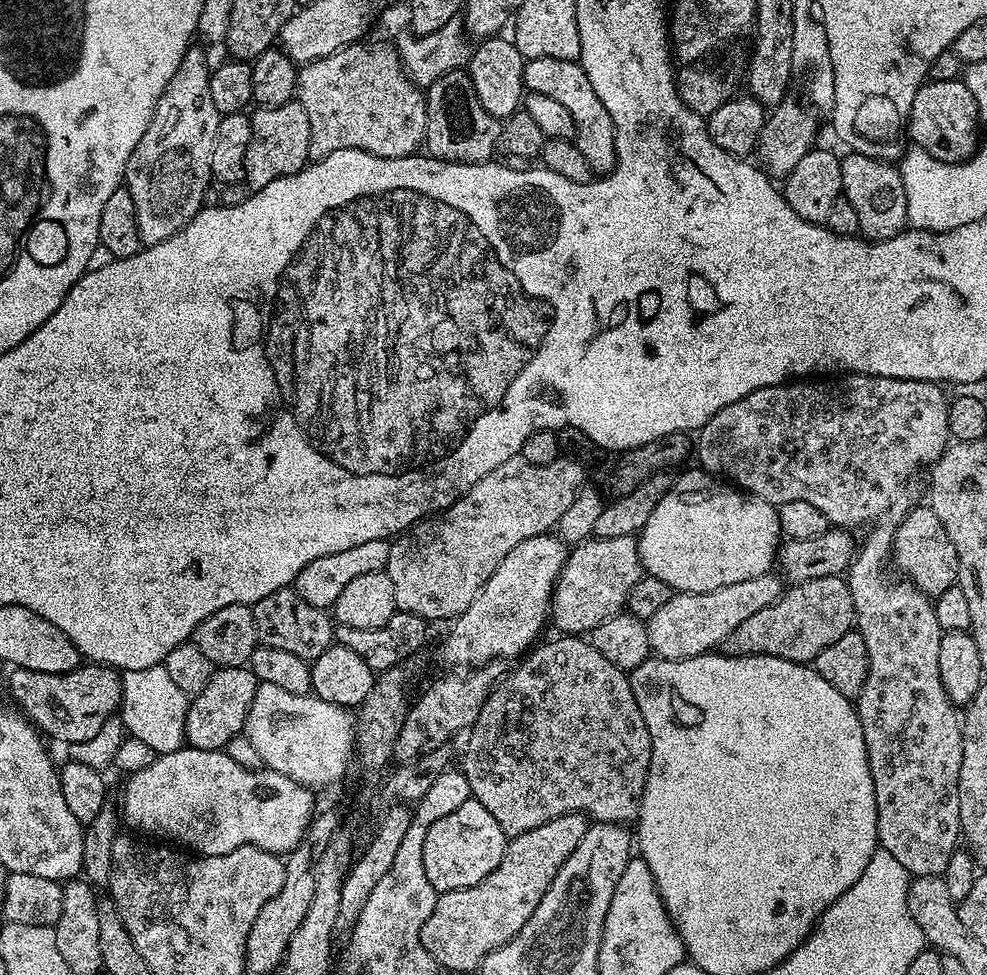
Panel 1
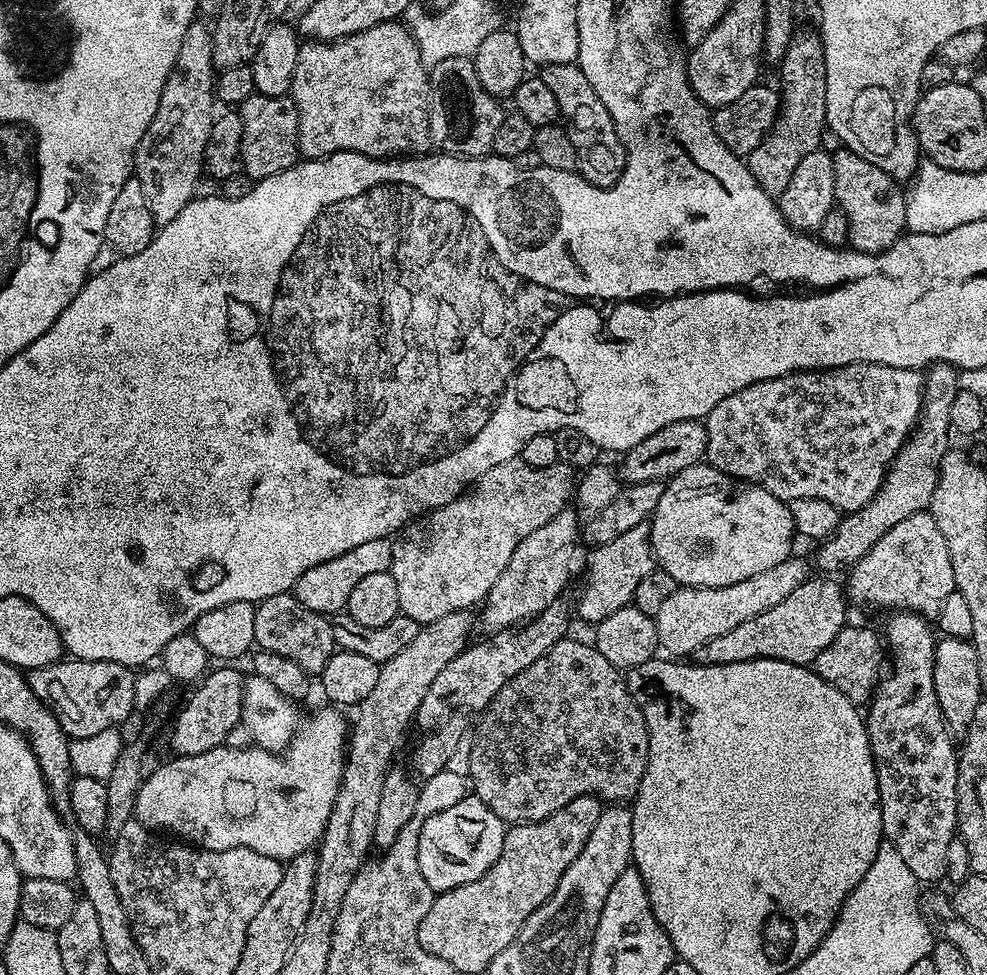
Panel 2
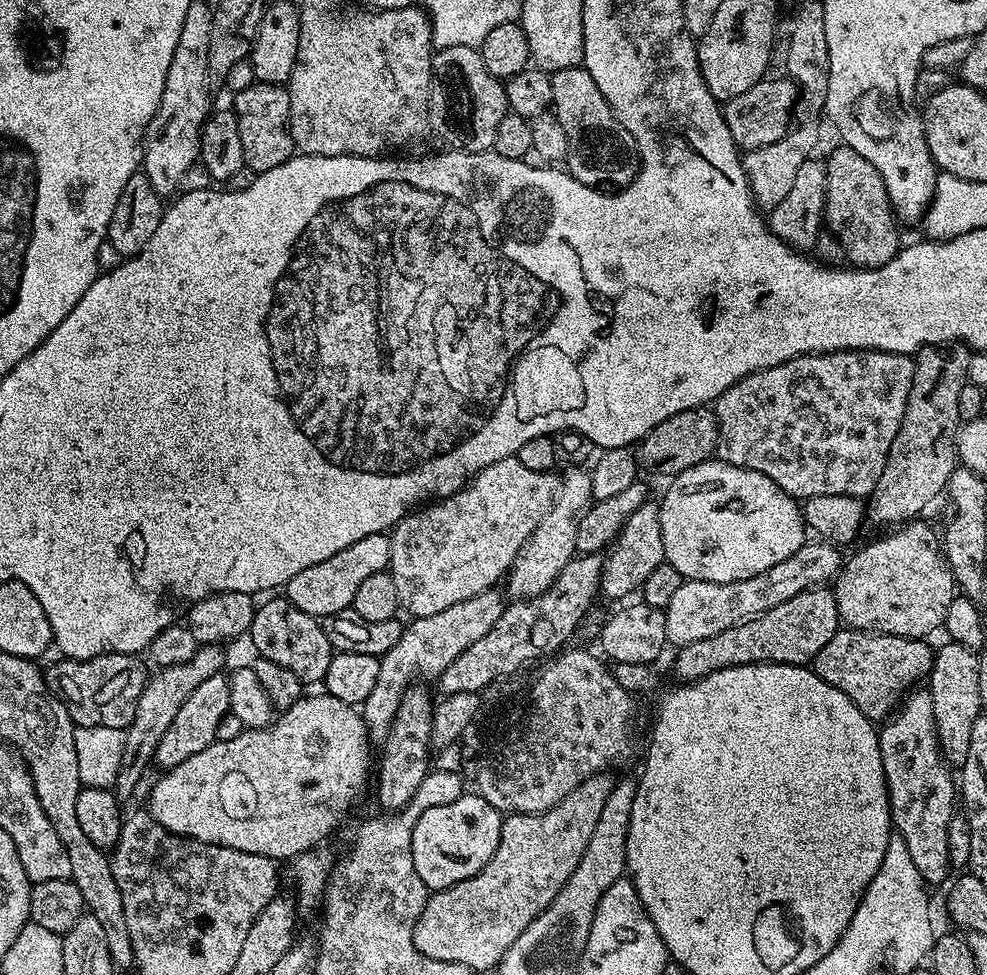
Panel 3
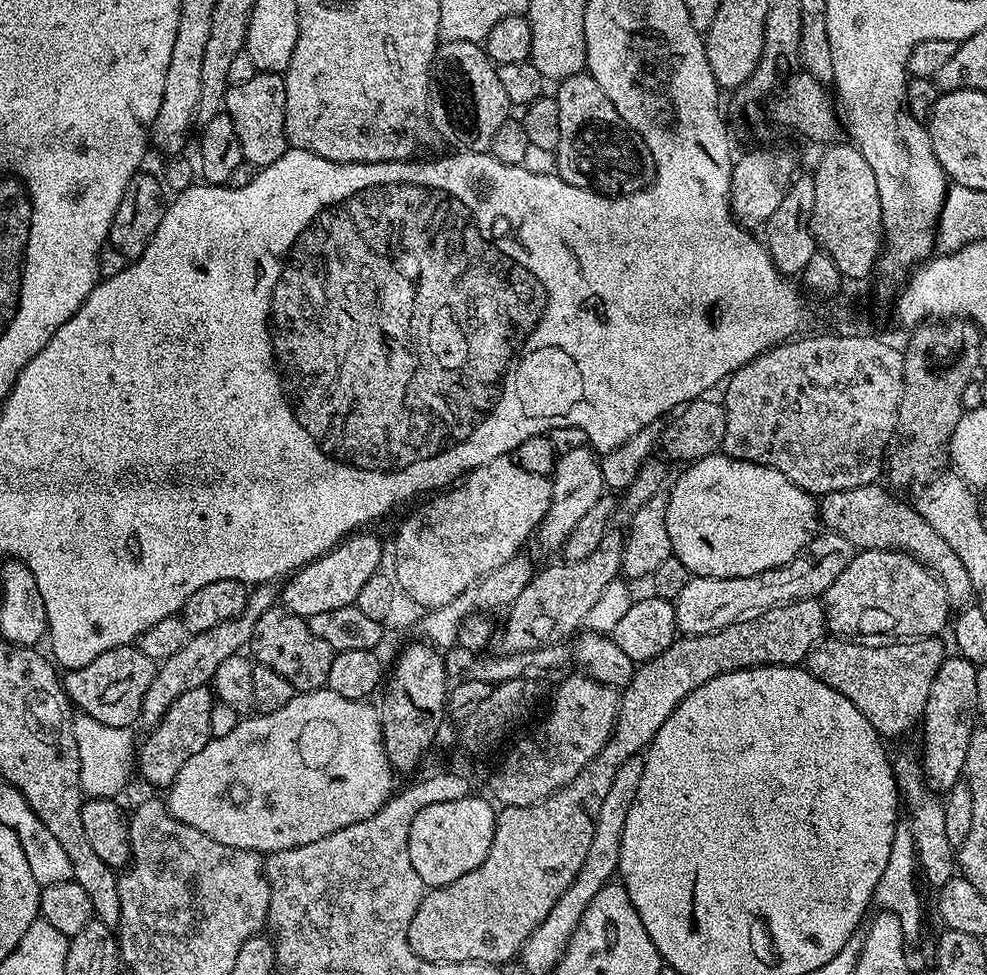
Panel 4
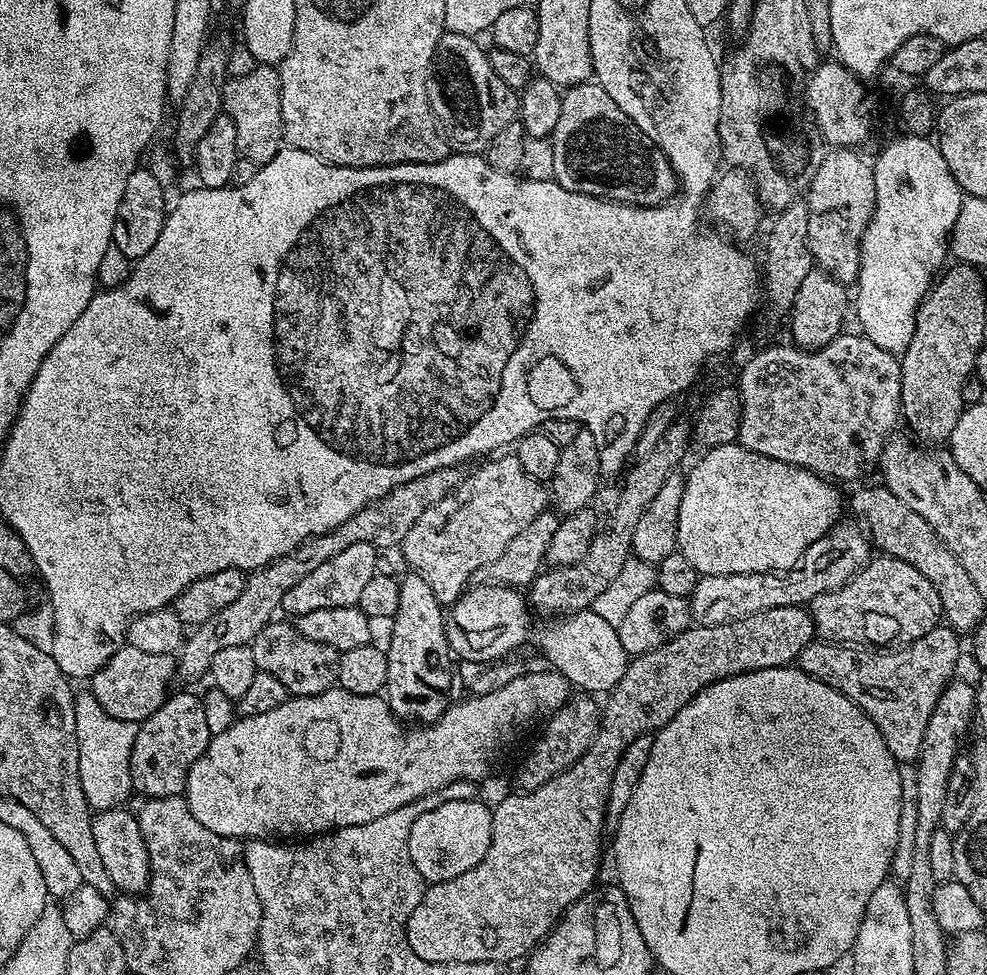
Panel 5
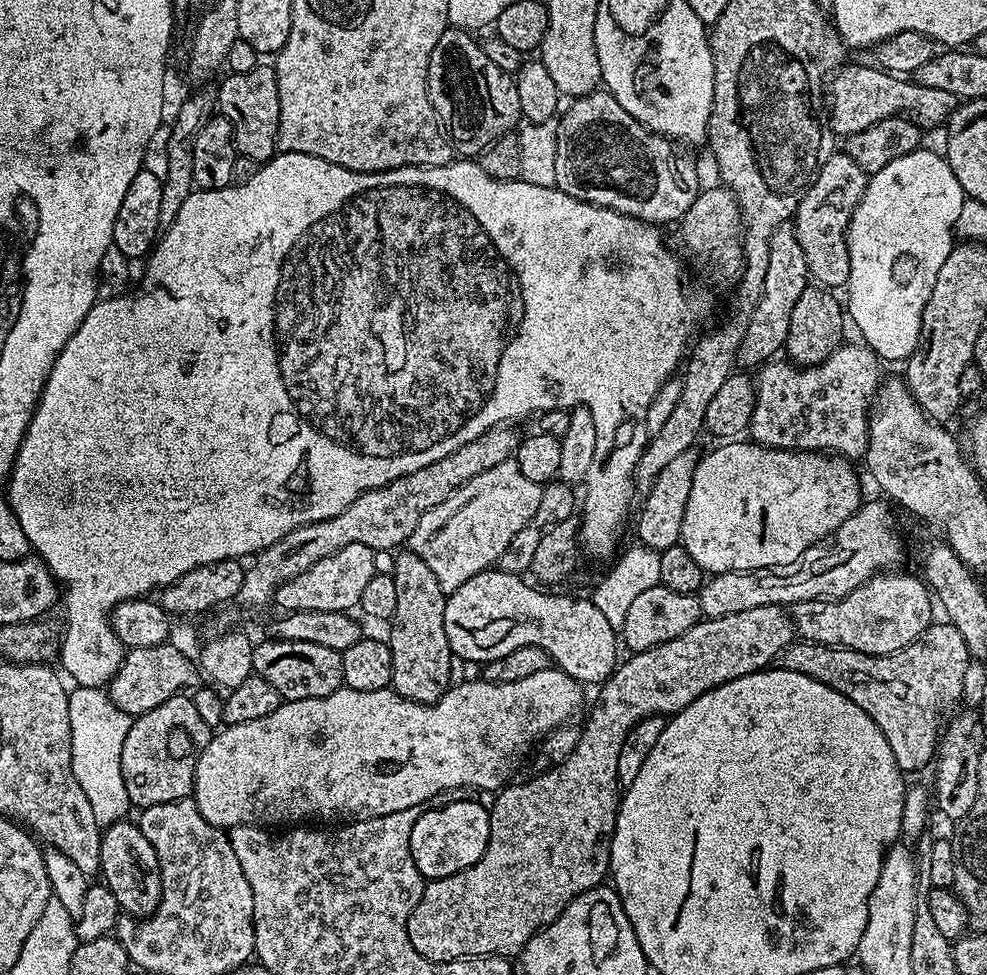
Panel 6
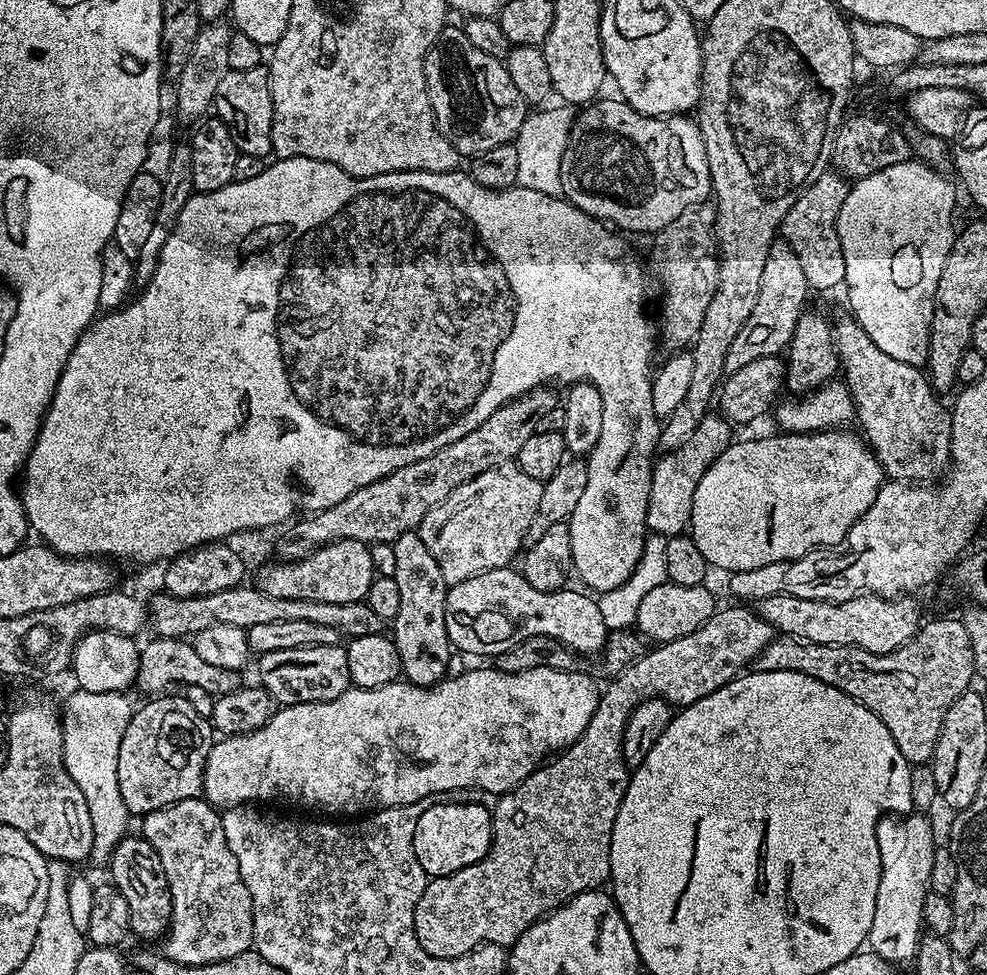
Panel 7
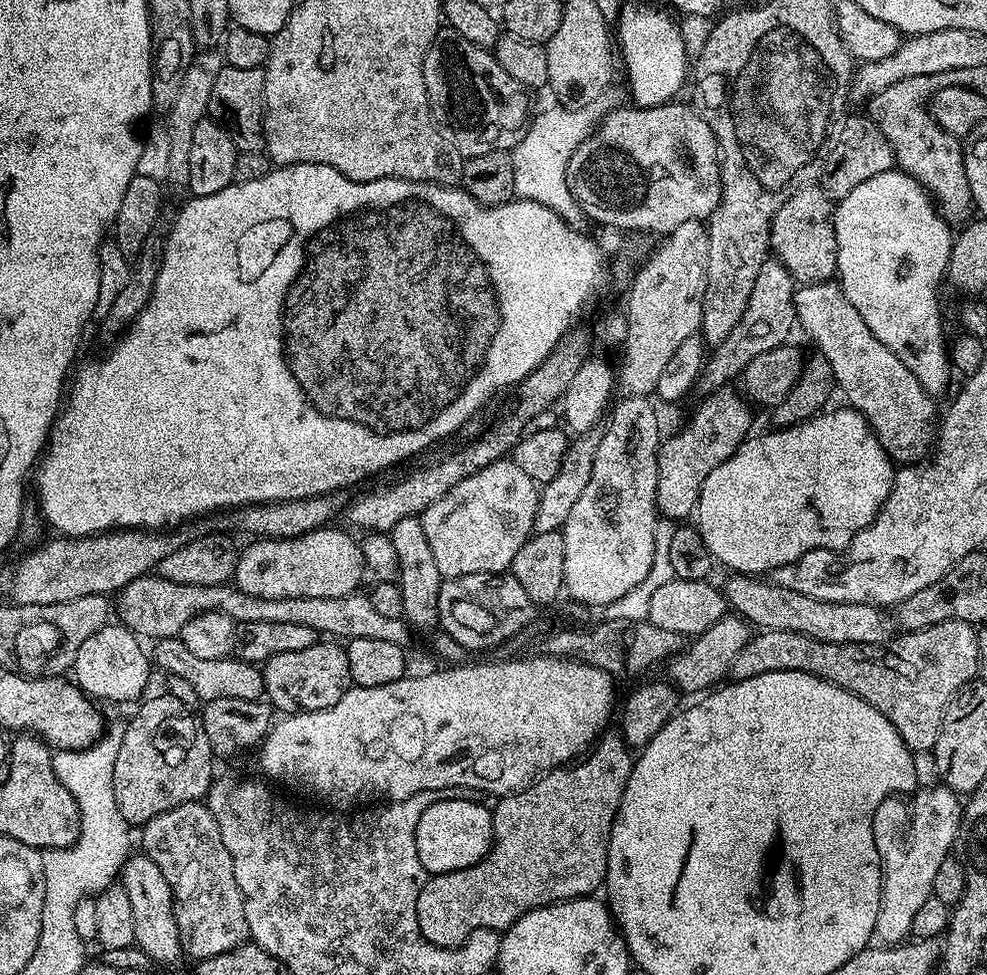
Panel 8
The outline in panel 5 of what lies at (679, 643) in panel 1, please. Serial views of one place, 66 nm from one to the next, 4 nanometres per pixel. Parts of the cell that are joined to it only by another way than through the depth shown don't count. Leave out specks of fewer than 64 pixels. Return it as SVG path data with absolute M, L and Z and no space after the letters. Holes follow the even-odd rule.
M837 523L818 542L811 544L796 565L785 572L755 572L754 574L718 574L701 576L690 597L693 621L699 626L718 626L738 622L750 614L774 610L787 604L807 605L818 594L841 588L870 559L870 541L859 527Z

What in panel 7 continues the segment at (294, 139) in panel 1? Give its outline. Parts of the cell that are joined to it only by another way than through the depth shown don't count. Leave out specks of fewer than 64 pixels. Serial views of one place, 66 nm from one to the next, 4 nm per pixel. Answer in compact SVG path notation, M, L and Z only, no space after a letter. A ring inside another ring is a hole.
M267 67L254 70L230 70L222 82L218 82L214 101L215 115L230 130L239 154L254 154L261 158L273 155L272 119L274 106L270 94L270 78Z

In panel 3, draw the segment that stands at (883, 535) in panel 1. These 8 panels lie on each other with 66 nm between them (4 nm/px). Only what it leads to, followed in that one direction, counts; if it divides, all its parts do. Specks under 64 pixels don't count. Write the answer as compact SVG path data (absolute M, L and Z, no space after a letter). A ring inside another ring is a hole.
M863 350L795 356L778 366L758 370L738 382L734 382L734 386L726 389L714 402L714 411L718 422L718 446L715 459L726 462L730 466L758 470L758 474L770 477L783 492L790 494L793 498L807 498L822 494L842 494L843 496L867 498L871 496L878 478L882 478L882 466L886 466L890 446L902 426L913 374L914 360L912 356L899 356L897 352L866 352ZM912 690L905 695L896 711L879 725L880 753L882 770L888 783L888 801L892 811L892 827L895 835L901 836L910 850L918 874L922 874L925 885L940 884L949 879L952 868L950 862L950 822L958 808L958 788L954 776L940 753L940 743L934 722L934 702L927 690Z

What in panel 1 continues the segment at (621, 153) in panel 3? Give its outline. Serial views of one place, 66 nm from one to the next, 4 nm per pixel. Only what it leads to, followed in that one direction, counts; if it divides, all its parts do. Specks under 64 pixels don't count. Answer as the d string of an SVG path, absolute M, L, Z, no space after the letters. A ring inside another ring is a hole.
M534 58L524 66L524 86L528 92L541 92L556 99L561 106L570 110L572 124L576 128L574 143L576 149L590 162L593 173L607 174L616 166L617 129L612 123L612 116L602 106L602 98L594 94L590 78L586 78L583 68L574 60L562 58Z

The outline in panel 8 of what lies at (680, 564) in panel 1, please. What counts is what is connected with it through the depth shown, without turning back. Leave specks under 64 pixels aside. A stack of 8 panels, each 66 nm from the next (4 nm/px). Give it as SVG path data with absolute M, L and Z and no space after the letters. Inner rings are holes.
M851 406L843 407L836 408L833 412L828 412L829 410L821 411L800 424L777 427L775 430L771 430L772 432L766 433L765 436L753 435L740 445L733 456L726 458L726 462L722 462L722 466L718 466L718 470L713 470L710 478L706 478L706 482L702 482L700 497L696 503L694 513L694 524L700 533L702 542L706 542L713 561L720 563L721 560L726 567L732 568L728 570L736 574L768 574L771 573L773 568L786 566L790 562L802 558L810 550L818 550L819 548L839 550L845 548L863 528L870 527L892 489L894 462L886 454L882 442L878 442L878 438L872 433L868 419Z

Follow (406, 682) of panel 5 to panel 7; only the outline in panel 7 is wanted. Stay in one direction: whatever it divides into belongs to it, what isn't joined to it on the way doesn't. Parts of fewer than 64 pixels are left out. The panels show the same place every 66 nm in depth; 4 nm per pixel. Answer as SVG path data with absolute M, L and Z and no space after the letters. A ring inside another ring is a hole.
M417 531L400 535L393 541L392 548L392 575L401 594L401 605L392 621L392 637L405 679L420 687L428 687L449 675L448 659L454 655L454 647L448 640L446 626L446 598L450 586L442 578L438 562L434 562L434 556L426 549Z

